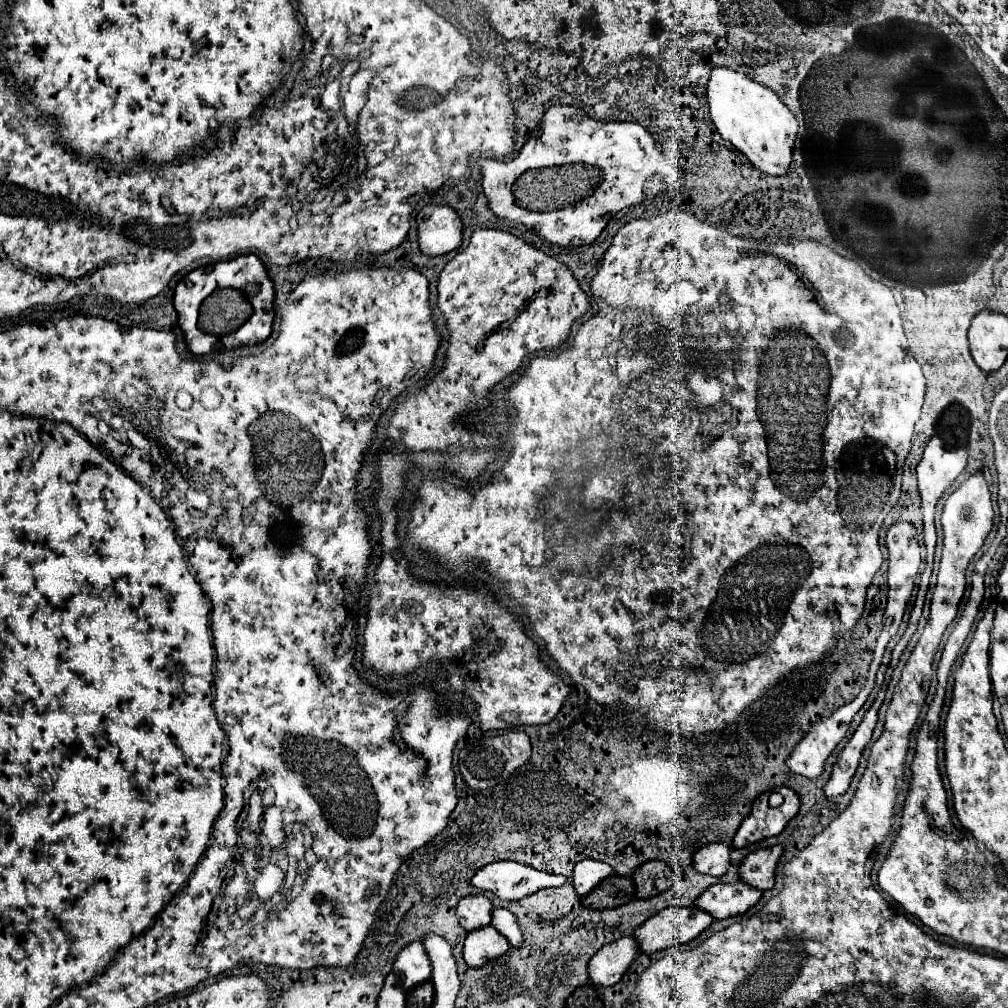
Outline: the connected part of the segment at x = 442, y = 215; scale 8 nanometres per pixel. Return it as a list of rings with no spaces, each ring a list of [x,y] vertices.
[[[424,206],[416,216],[416,224],[418,244],[426,256],[442,256],[462,244],[462,222],[448,206]]]

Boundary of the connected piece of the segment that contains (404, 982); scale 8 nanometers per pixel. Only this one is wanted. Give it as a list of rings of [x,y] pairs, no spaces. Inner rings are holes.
[[[422,942],[406,944],[394,960],[394,974],[400,980],[400,986],[404,990],[410,990],[410,988],[430,980],[430,970],[432,970],[432,966],[430,966],[428,954],[424,952]]]

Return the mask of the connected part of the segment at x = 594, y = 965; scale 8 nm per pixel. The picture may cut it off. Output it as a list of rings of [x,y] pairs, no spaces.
[[[624,936],[616,942],[602,946],[588,962],[588,976],[594,986],[614,986],[628,966],[640,954],[632,936]]]

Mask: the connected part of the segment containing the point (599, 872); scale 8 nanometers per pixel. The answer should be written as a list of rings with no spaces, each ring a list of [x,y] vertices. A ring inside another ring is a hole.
[[[582,860],[574,866],[572,884],[576,894],[582,898],[588,892],[592,892],[604,878],[612,874],[612,868],[600,860]]]

